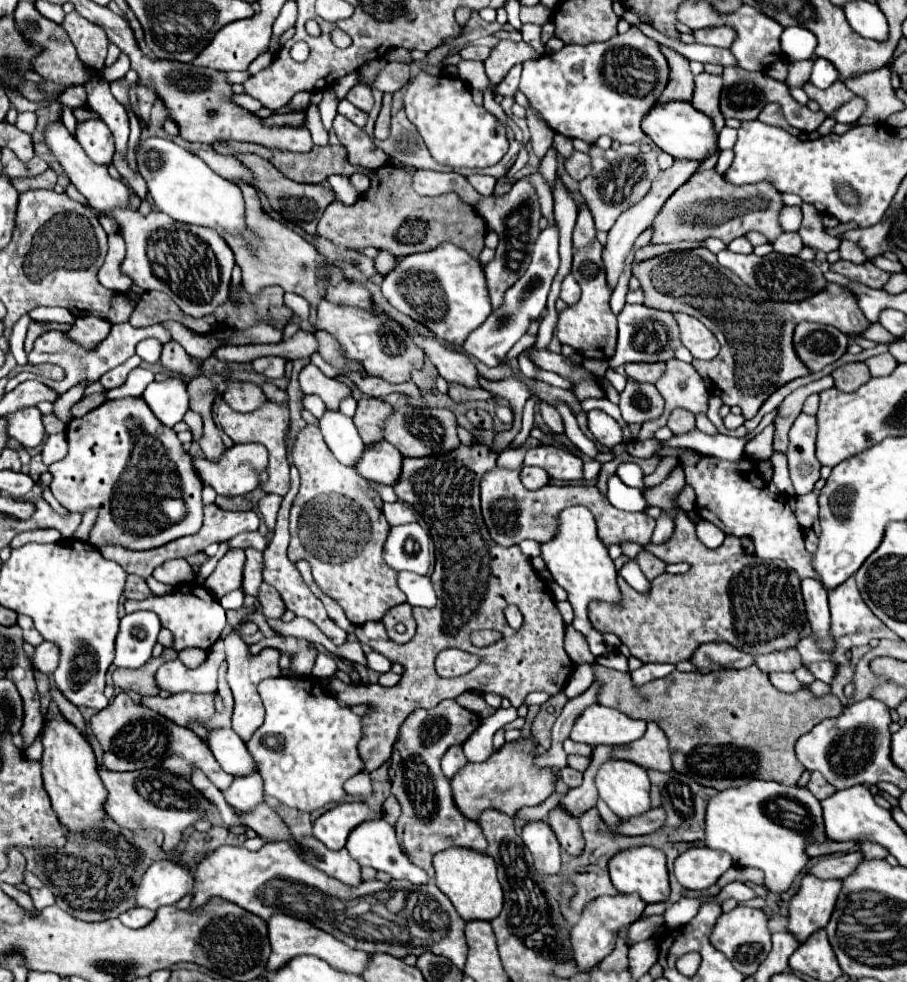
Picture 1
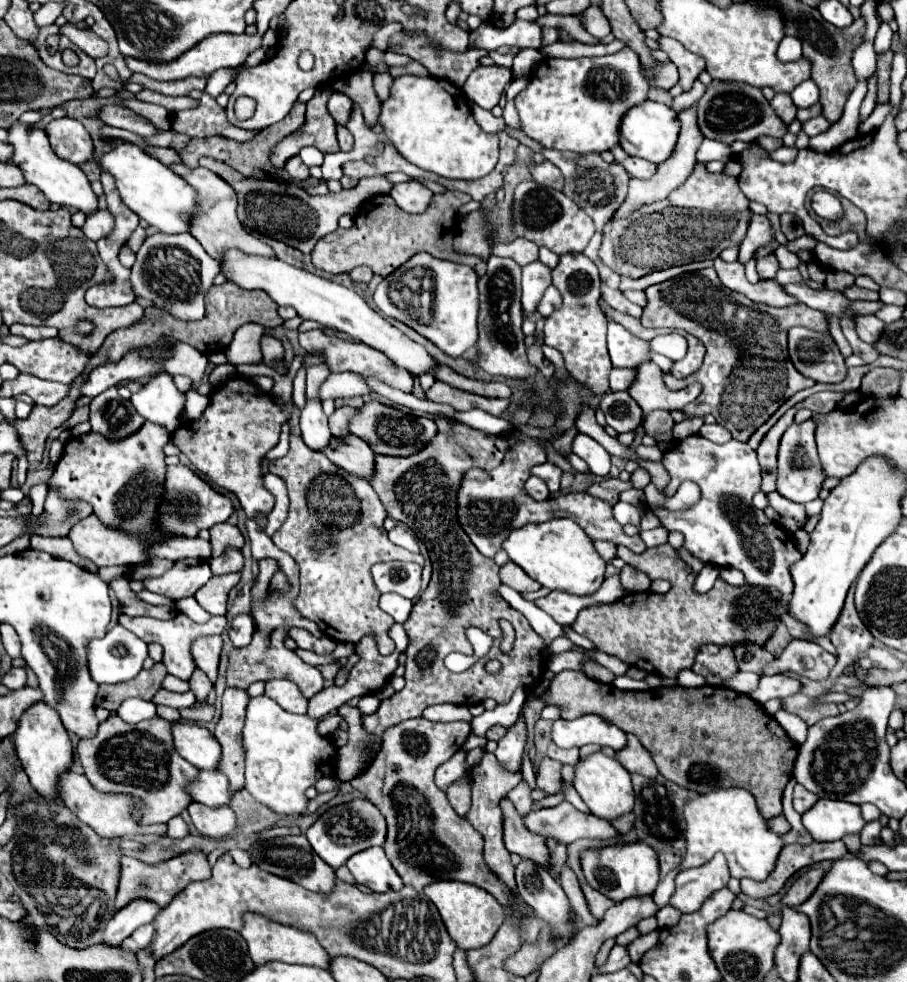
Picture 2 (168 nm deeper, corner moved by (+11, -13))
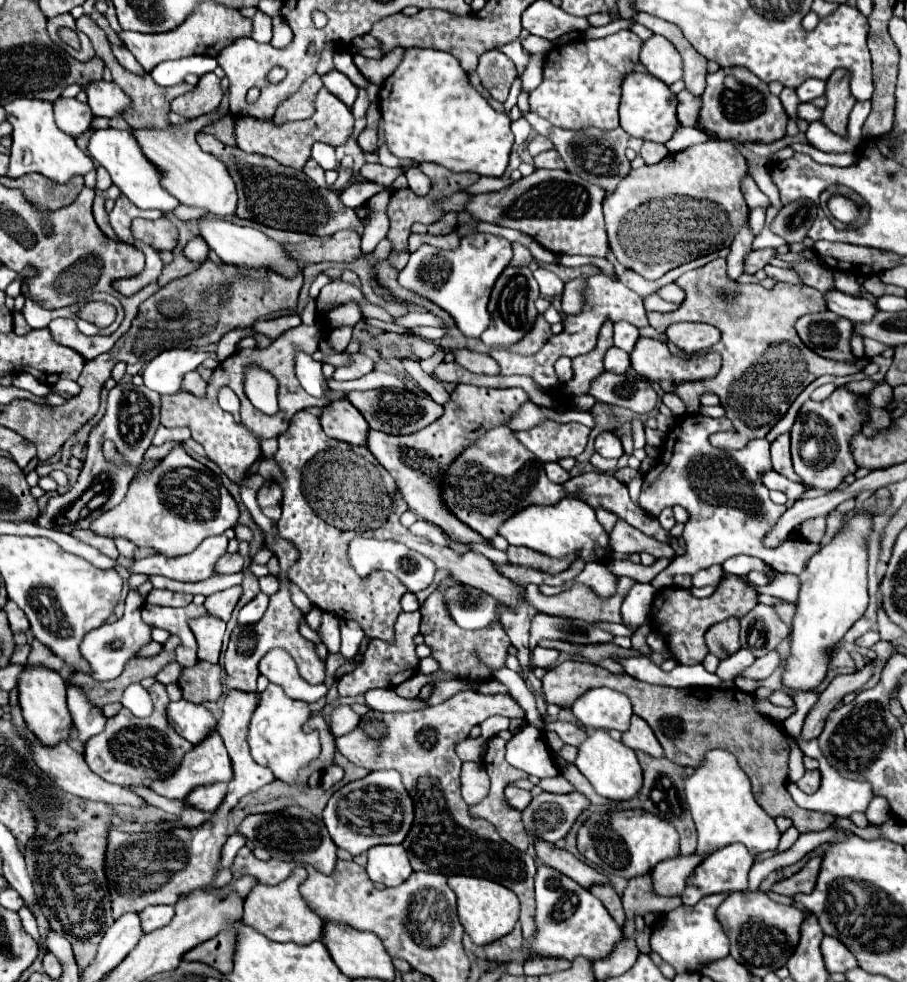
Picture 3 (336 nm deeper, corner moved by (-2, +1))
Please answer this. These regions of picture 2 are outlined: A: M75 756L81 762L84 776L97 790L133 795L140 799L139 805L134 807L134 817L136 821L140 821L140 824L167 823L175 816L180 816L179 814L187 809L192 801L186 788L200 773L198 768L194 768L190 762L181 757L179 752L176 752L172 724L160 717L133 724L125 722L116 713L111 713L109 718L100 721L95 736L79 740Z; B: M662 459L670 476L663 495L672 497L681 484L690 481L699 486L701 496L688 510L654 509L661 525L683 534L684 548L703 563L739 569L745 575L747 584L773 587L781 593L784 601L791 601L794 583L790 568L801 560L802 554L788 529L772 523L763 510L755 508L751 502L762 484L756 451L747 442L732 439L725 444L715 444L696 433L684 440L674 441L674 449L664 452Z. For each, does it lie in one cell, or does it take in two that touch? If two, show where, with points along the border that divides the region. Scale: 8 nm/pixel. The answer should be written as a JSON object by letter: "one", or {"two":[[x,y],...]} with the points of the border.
{"A":"one","B":"one"}

